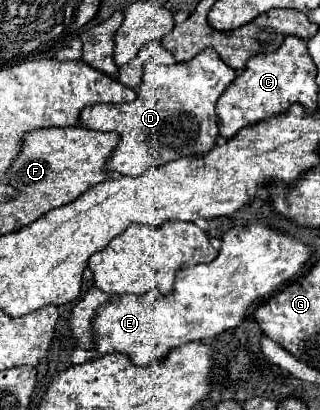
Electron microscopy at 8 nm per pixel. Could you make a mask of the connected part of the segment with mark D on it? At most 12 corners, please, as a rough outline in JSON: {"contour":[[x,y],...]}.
{"contour":[[213,50],[147,64],[133,102],[79,122],[119,134],[107,172],[199,156],[235,70]]}

